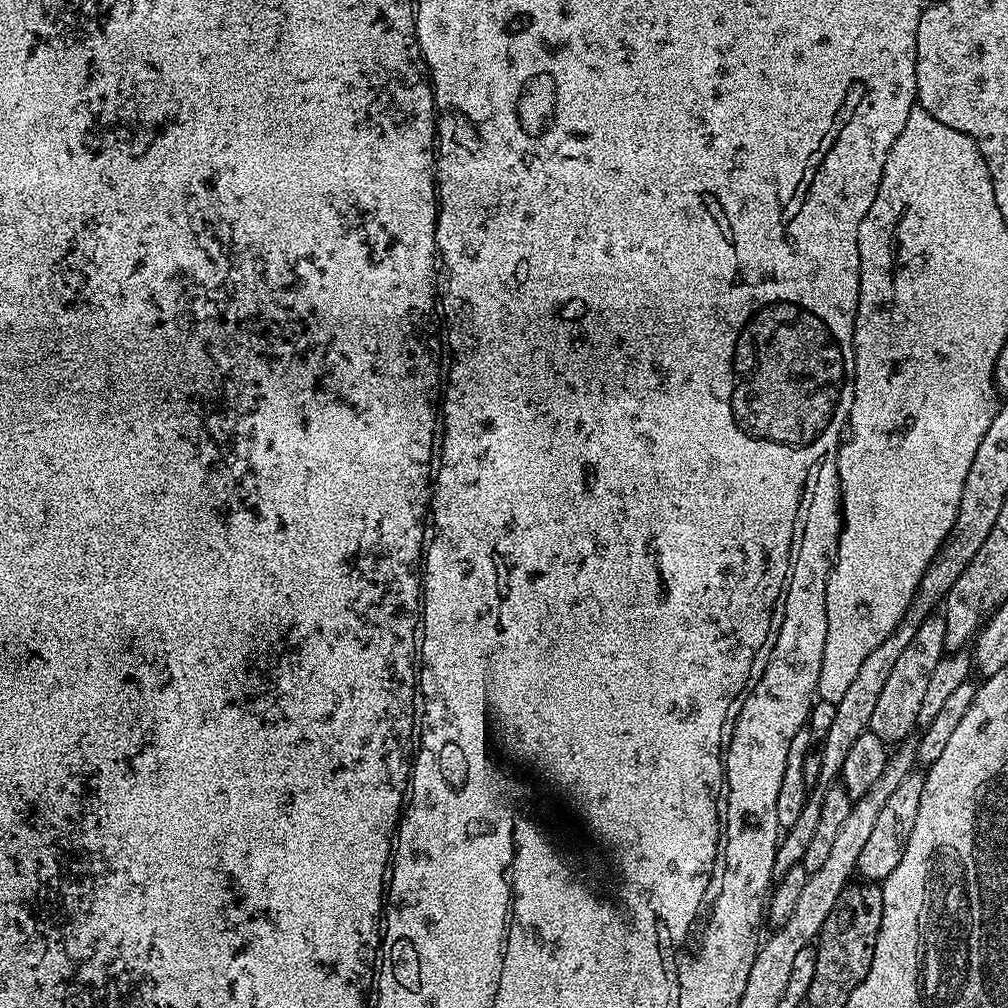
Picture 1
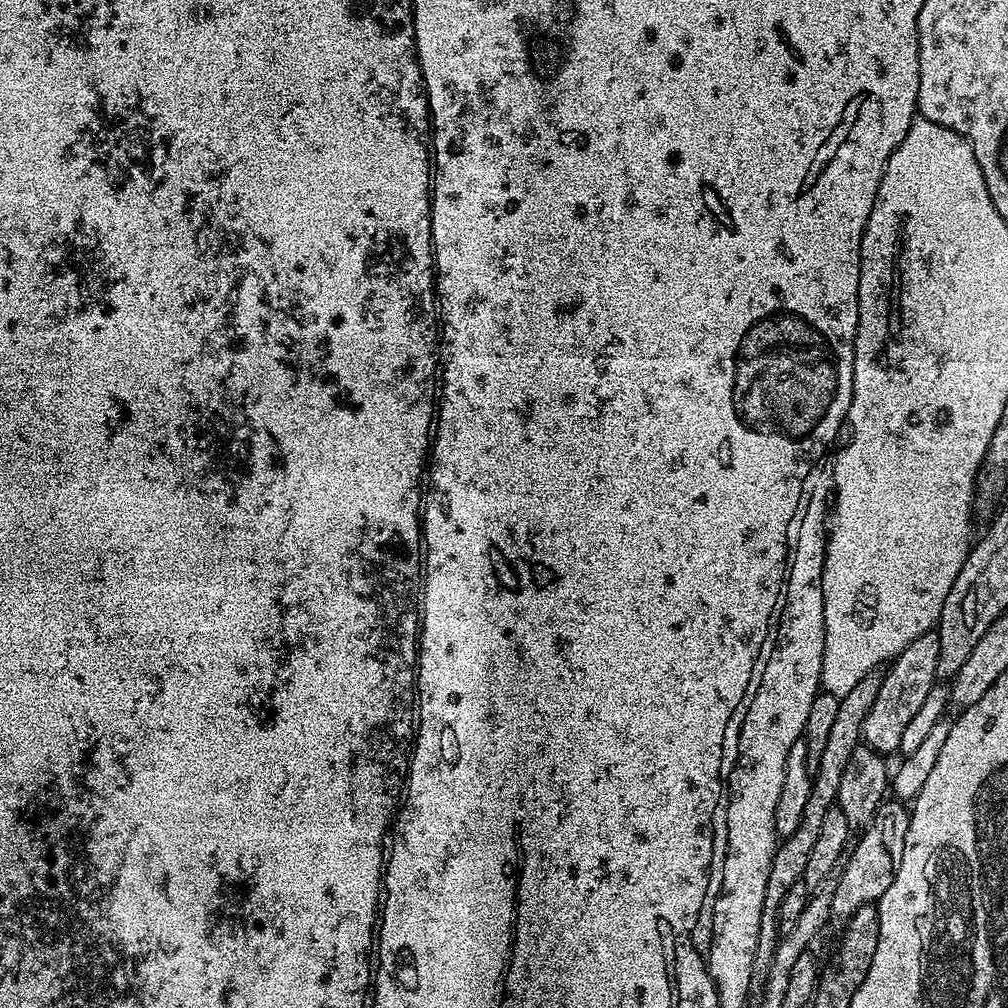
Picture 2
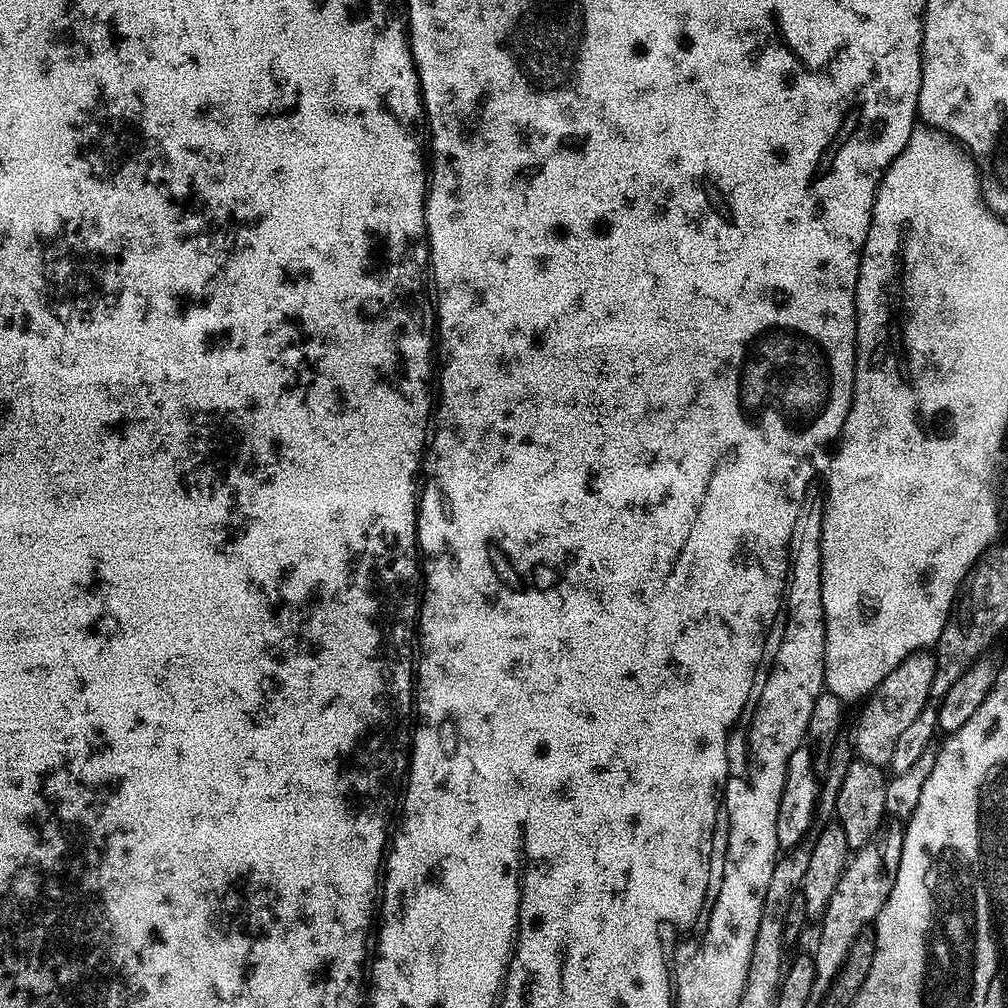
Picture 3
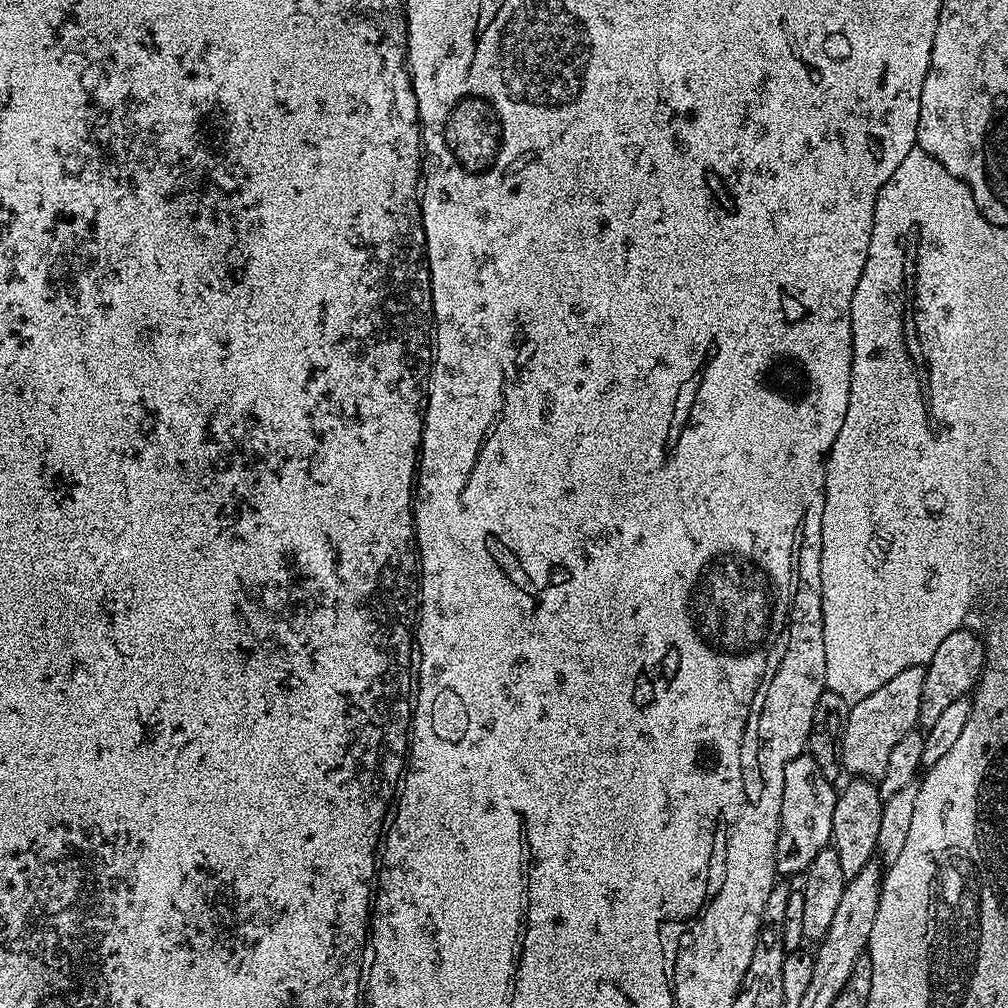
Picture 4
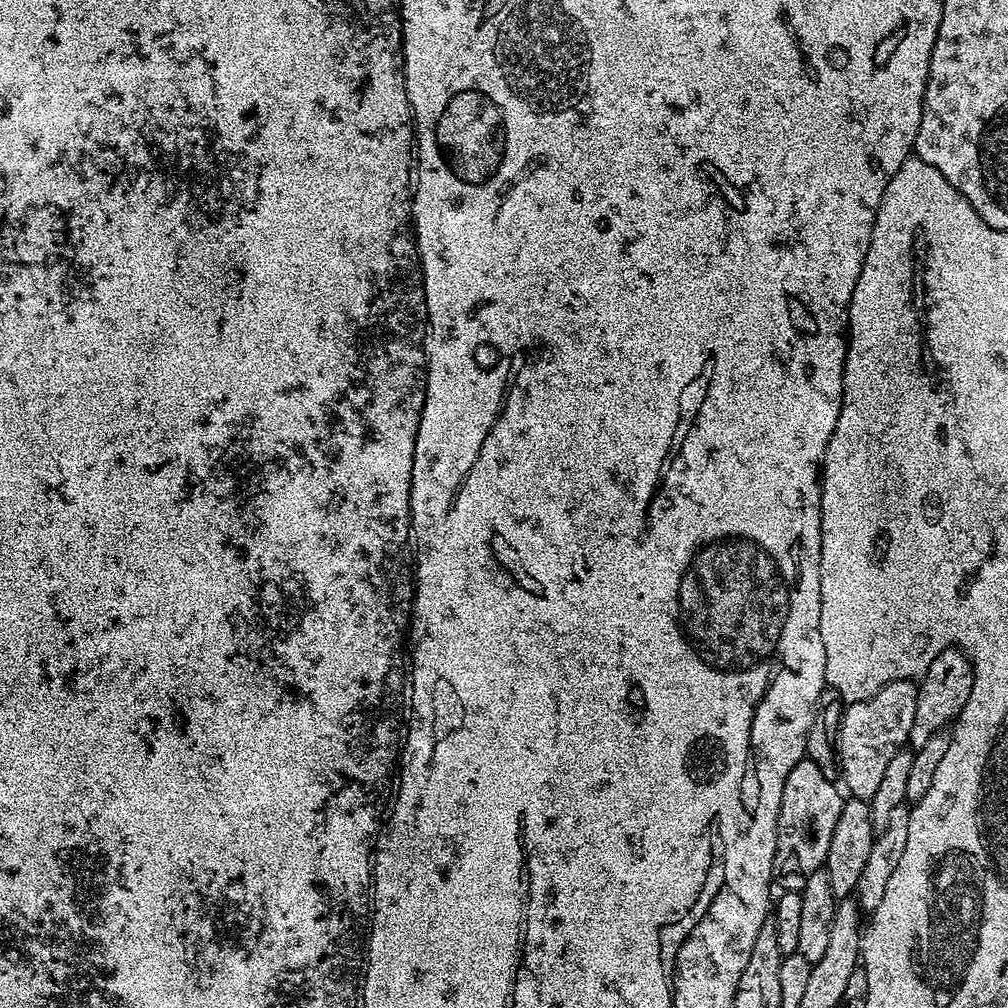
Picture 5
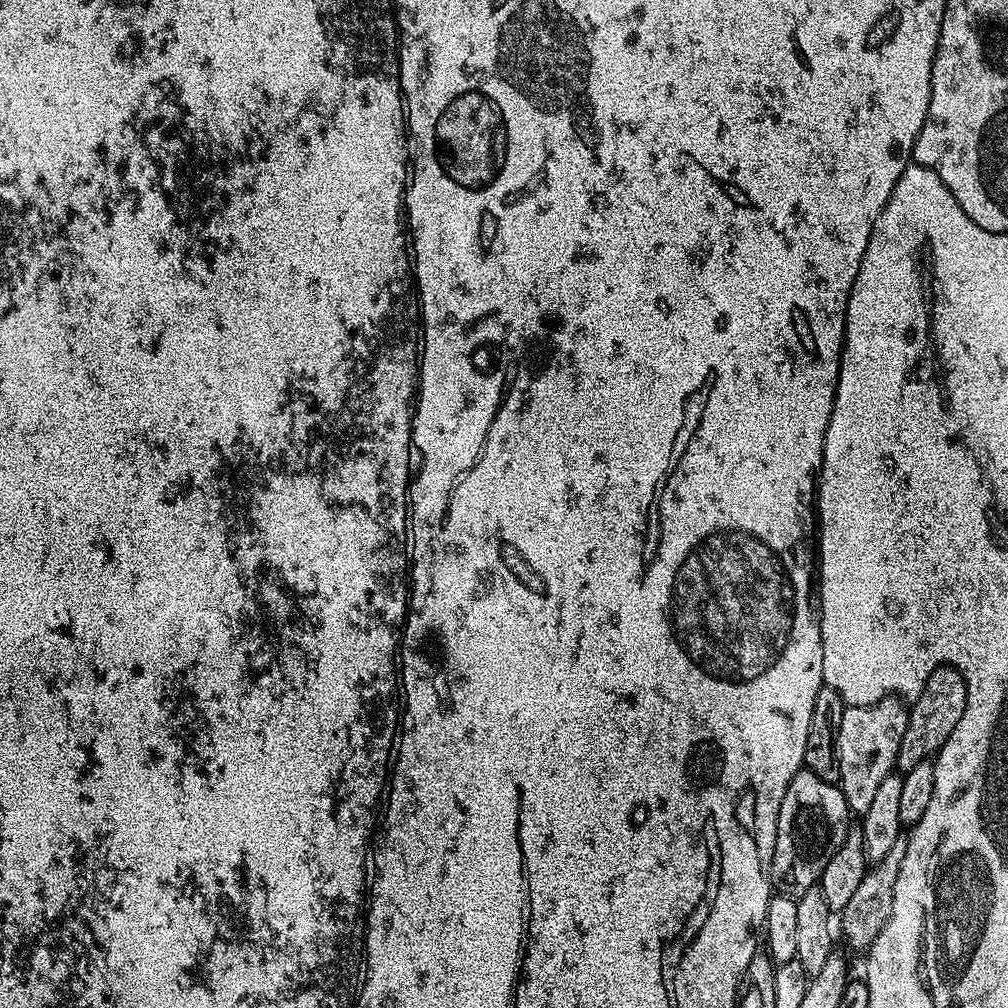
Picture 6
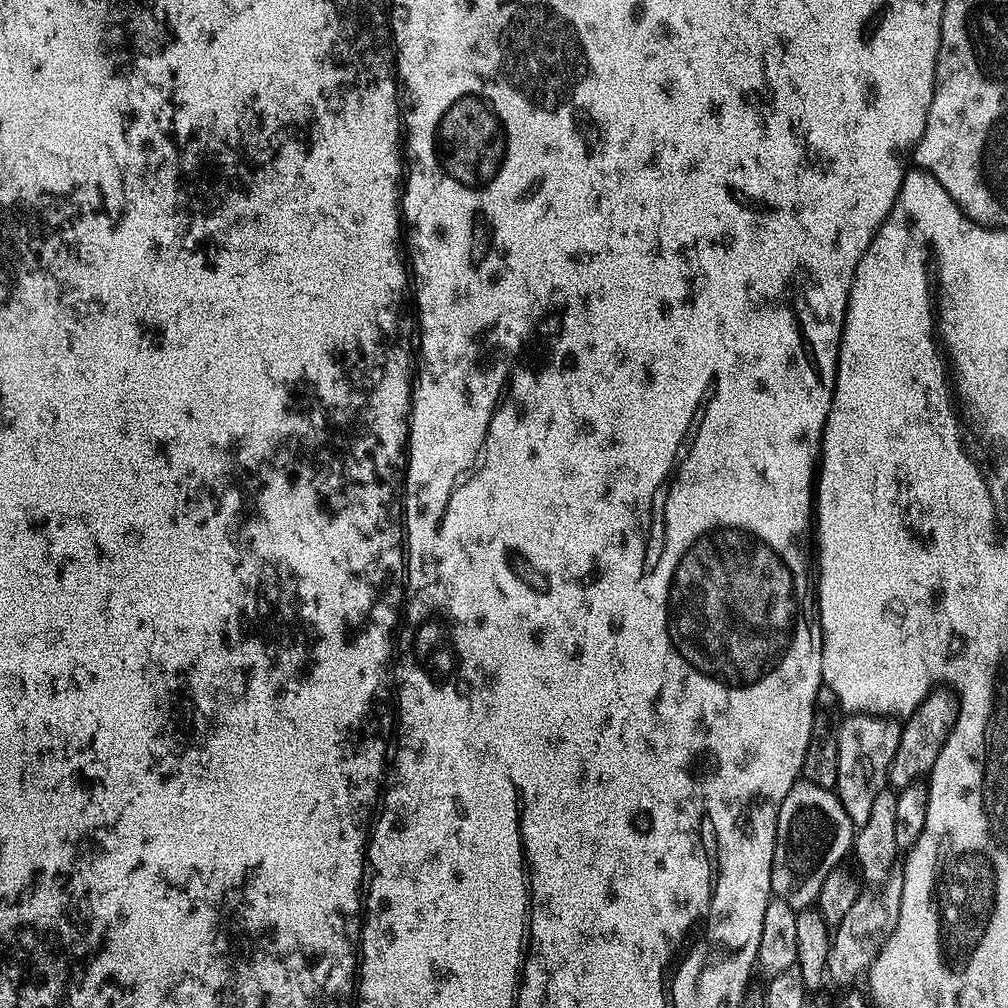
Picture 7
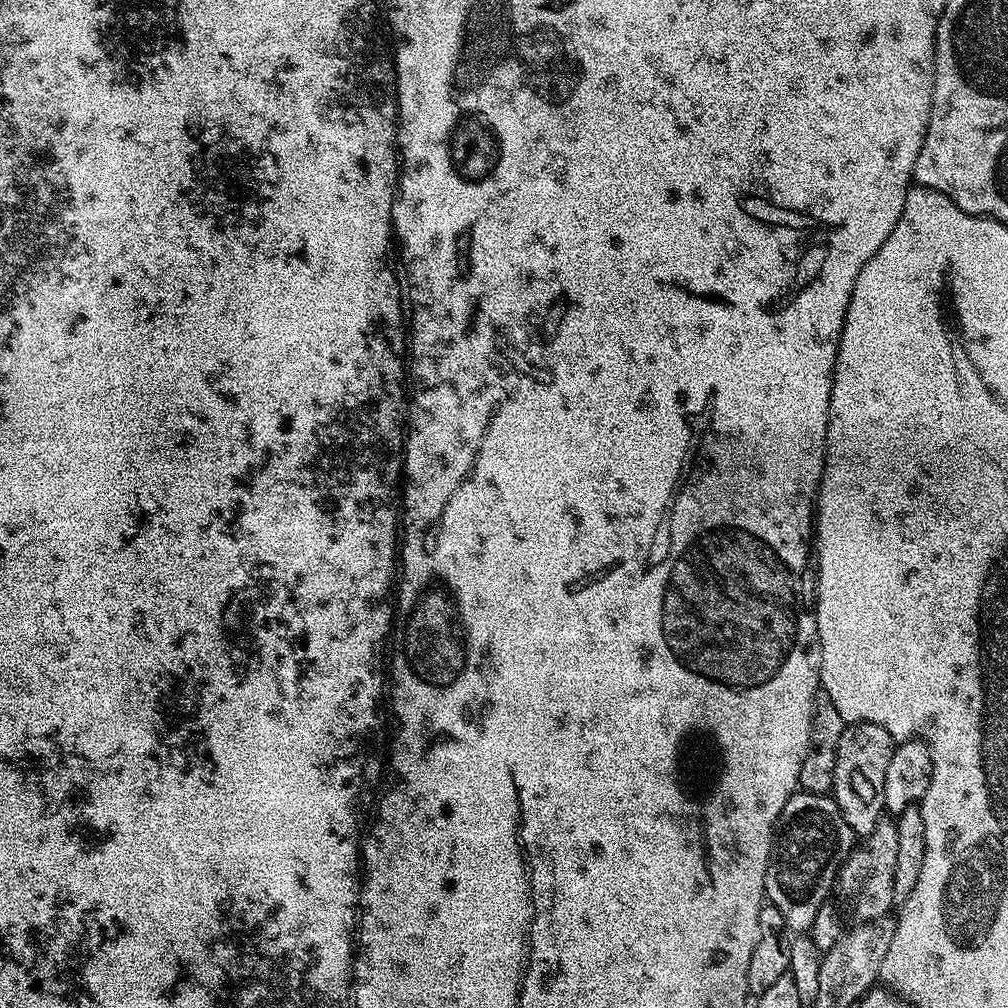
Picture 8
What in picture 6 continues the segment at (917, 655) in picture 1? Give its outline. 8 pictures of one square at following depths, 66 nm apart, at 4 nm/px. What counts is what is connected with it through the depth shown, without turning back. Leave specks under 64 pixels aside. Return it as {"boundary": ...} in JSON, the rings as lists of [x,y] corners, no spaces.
{"boundary":[[[886,694],[881,700],[873,704],[858,706],[857,708],[845,707],[842,718],[838,722],[836,728],[836,758],[840,765],[838,787],[853,813],[863,814],[866,810],[870,810],[874,794],[877,792],[878,786],[882,786],[882,778],[893,775],[894,769],[897,767],[896,759],[900,753],[902,734],[906,734],[910,711],[909,705],[903,704],[900,700],[903,699],[892,694]]]}

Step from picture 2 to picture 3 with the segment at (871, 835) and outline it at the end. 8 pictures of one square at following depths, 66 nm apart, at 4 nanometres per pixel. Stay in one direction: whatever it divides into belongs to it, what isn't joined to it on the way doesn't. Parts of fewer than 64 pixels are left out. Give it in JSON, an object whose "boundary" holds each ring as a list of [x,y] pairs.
{"boundary":[[[881,830],[873,836],[866,846],[857,849],[844,868],[842,878],[826,906],[820,924],[820,937],[816,940],[816,952],[812,956],[814,962],[814,986],[812,995],[821,998],[836,981],[836,975],[844,969],[846,958],[856,941],[865,935],[864,927],[875,921],[882,910],[890,890],[894,886],[894,878],[900,869],[902,858],[903,831],[887,832]]]}

